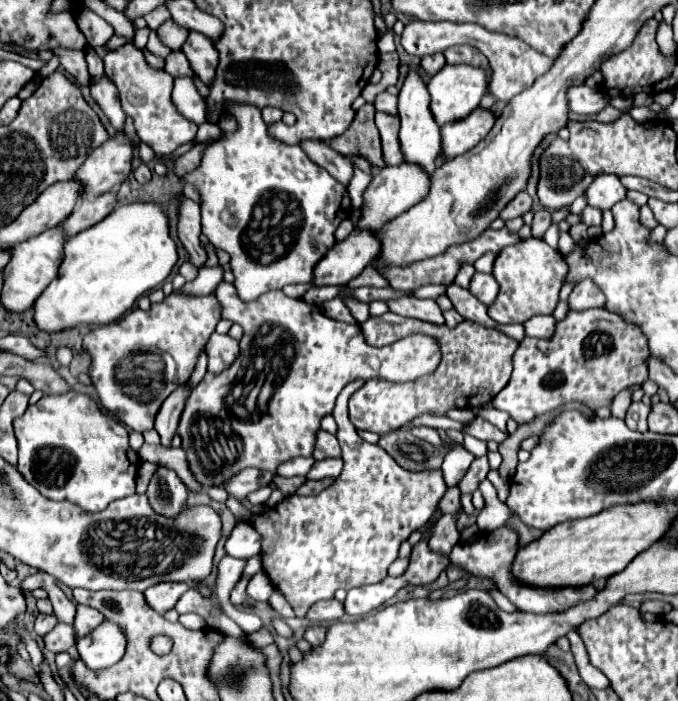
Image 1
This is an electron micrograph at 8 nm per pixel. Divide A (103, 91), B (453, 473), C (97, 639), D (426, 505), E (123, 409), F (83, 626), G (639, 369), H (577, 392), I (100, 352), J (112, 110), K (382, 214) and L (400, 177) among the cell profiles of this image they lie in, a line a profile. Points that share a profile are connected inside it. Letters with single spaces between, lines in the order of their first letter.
A J
B
C
D
E I
F
G H
K L

